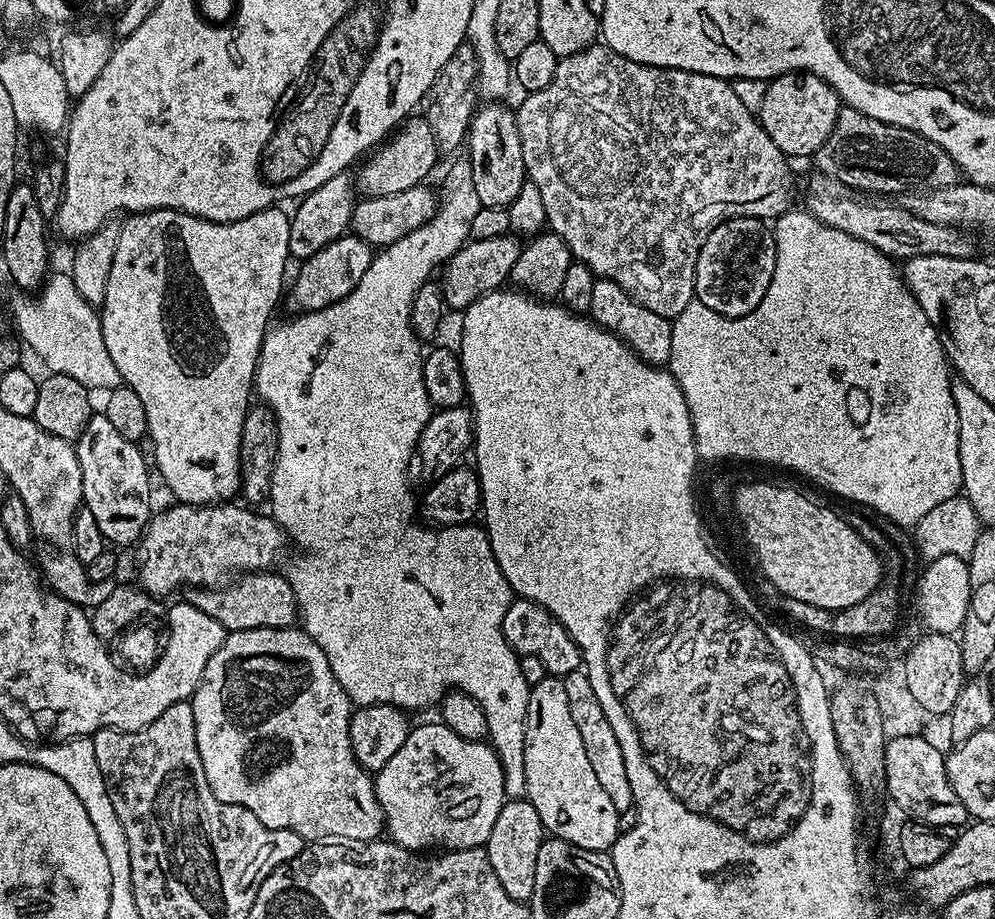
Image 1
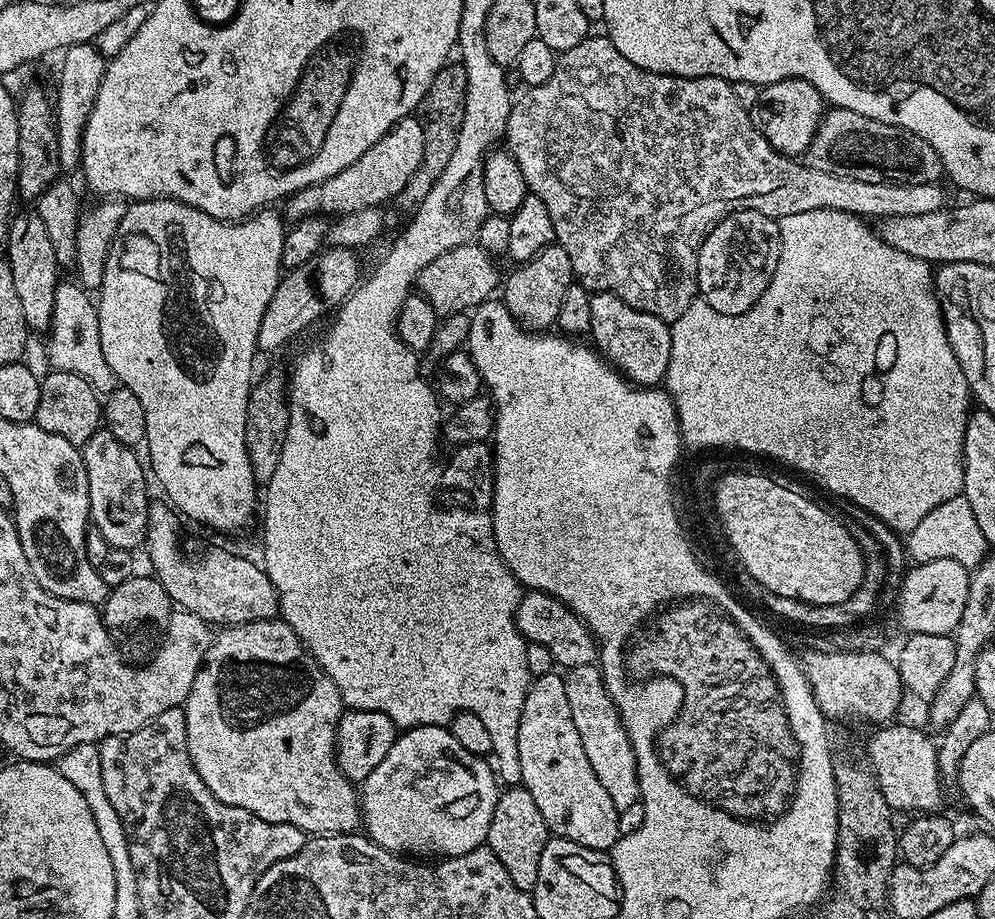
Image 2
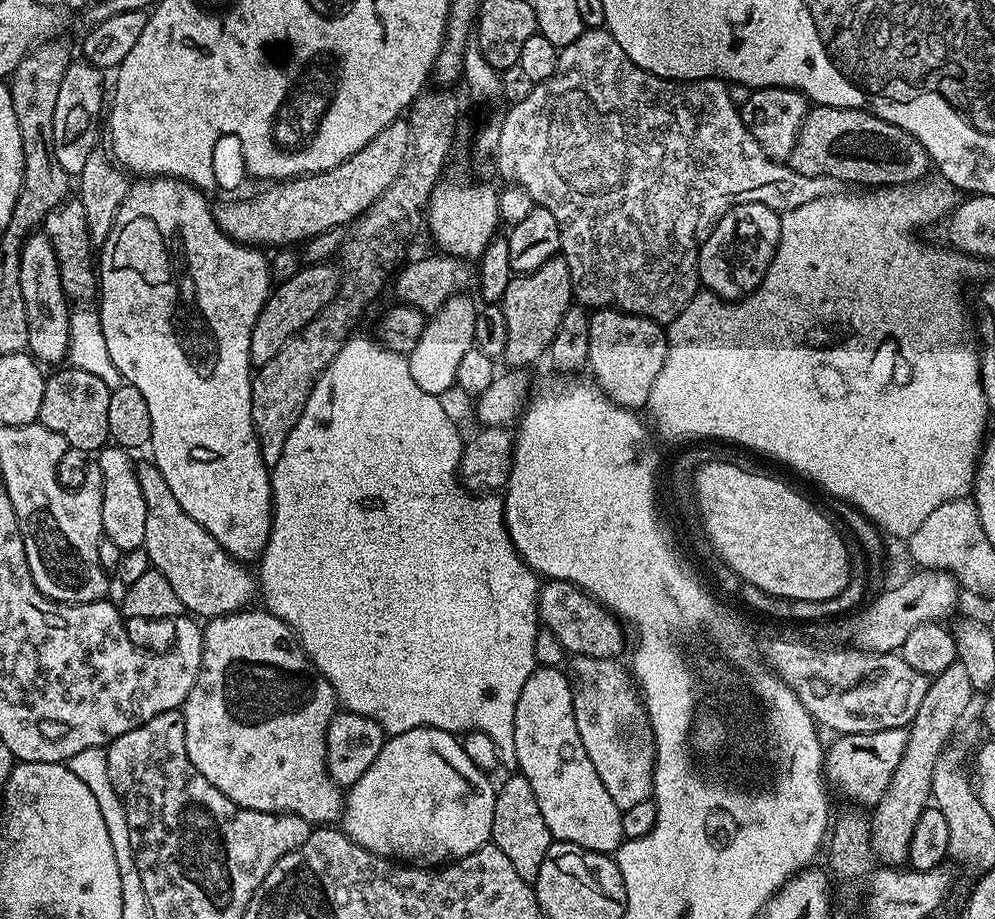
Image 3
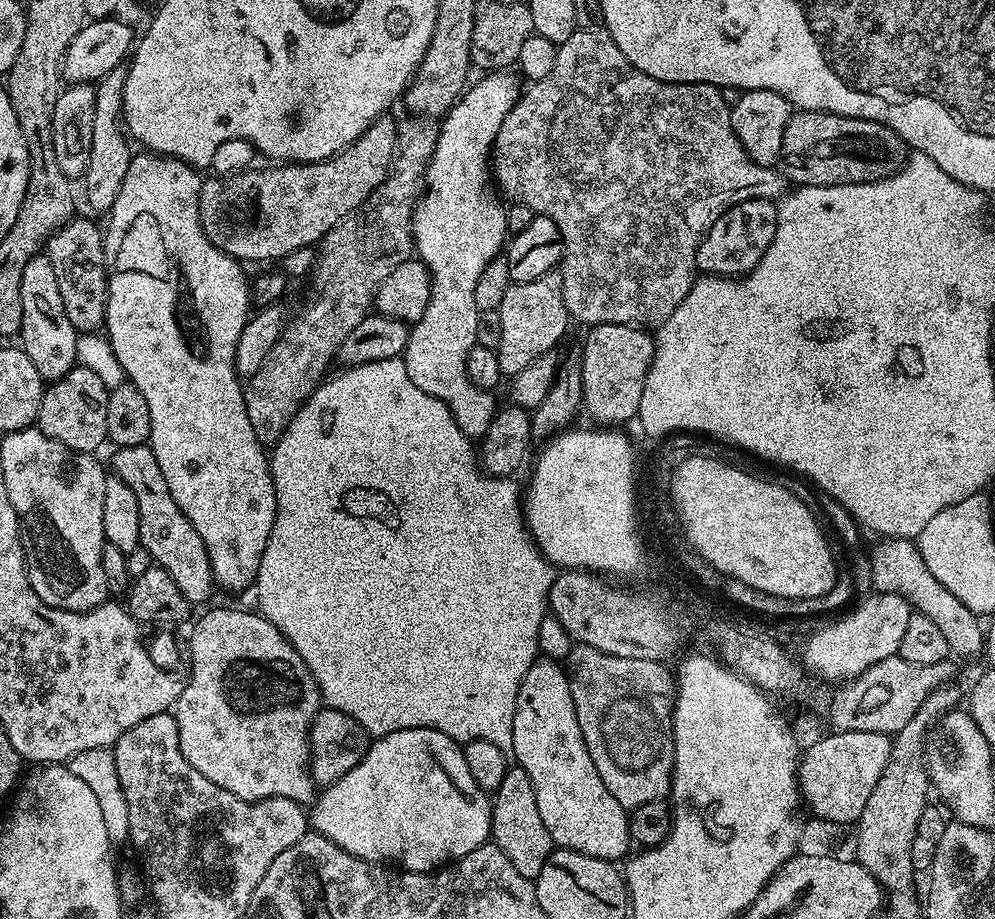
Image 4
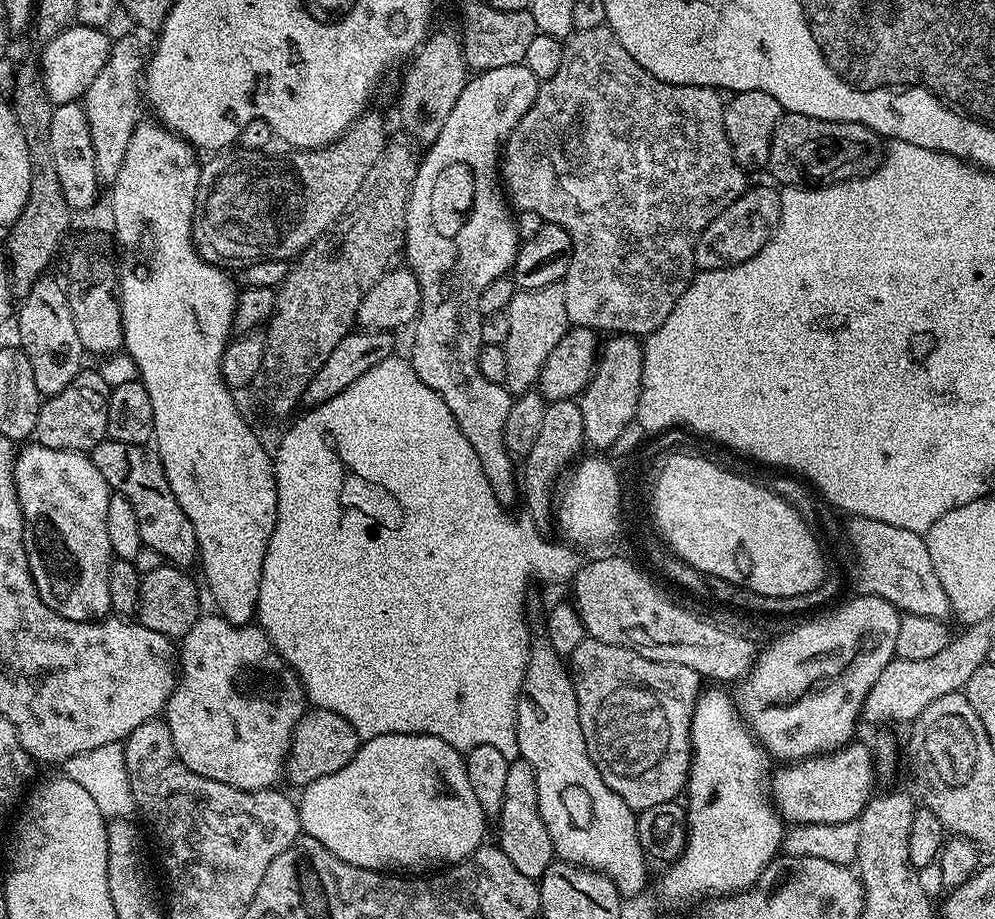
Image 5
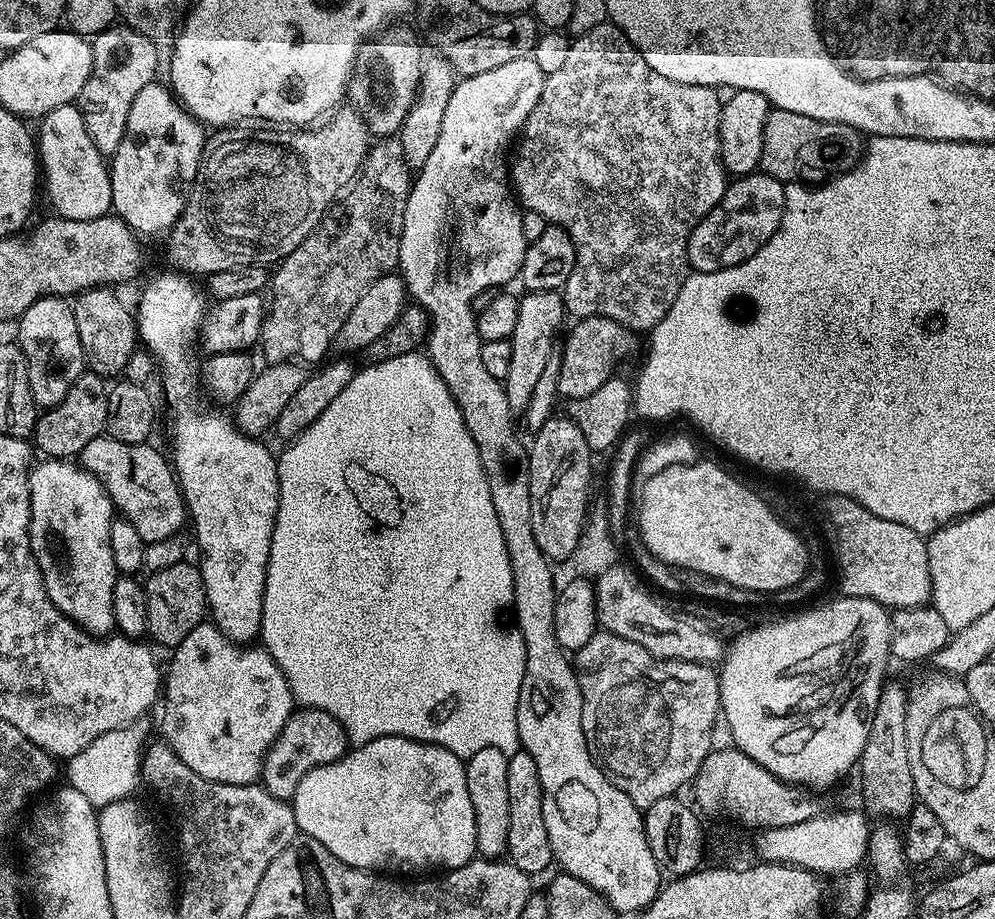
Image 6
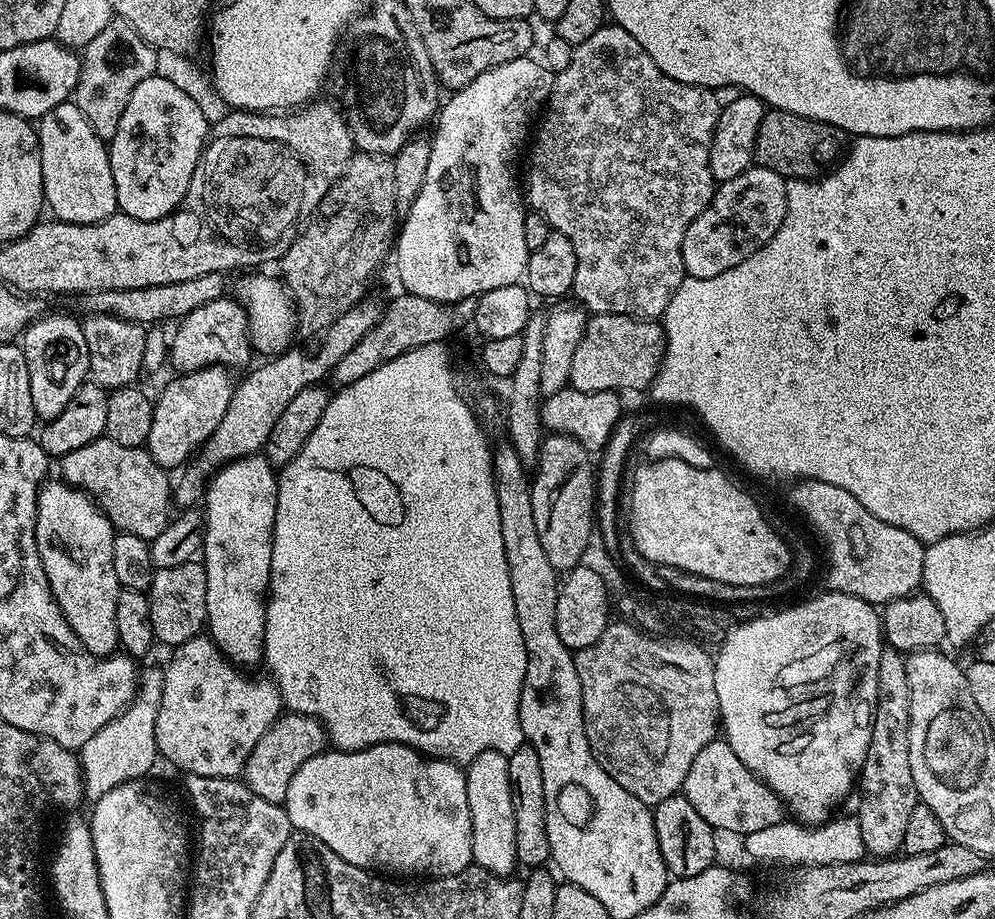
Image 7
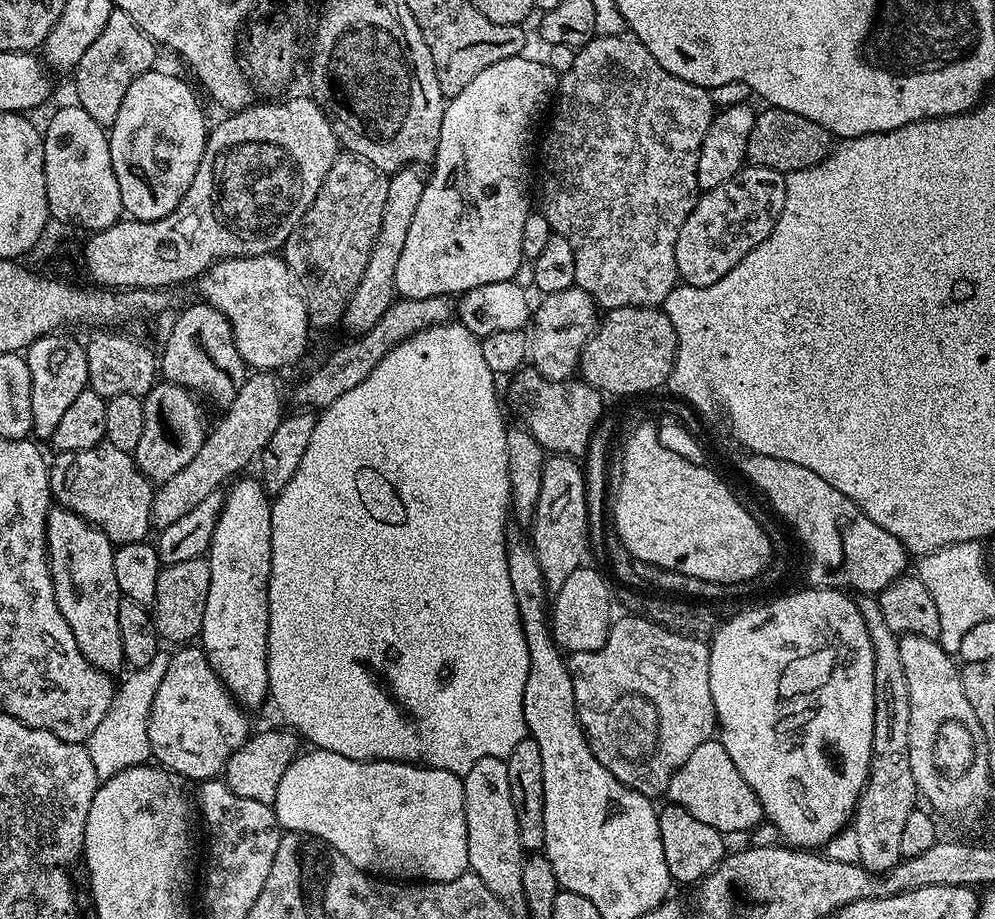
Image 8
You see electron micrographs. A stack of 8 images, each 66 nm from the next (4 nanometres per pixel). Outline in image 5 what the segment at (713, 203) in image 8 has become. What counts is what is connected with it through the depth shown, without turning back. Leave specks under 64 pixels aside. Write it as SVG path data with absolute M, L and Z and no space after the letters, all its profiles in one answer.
M749 187L733 204L726 206L726 210L722 210L722 214L718 214L718 218L706 226L706 230L702 230L696 243L697 269L714 270L738 266L754 258L754 254L766 246L780 217L780 194L775 187L772 188Z

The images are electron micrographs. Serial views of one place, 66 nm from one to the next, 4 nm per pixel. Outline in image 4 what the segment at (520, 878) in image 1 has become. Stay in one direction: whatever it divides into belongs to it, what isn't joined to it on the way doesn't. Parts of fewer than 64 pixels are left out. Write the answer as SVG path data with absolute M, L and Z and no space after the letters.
M519 766L509 767L508 773L496 787L490 800L492 806L491 843L496 844L510 858L510 862L522 874L522 878L535 881L536 876L546 866L548 856L554 850L550 830L546 830L546 822L542 822L542 814L538 814L538 798L534 798L534 786L530 782L530 774Z

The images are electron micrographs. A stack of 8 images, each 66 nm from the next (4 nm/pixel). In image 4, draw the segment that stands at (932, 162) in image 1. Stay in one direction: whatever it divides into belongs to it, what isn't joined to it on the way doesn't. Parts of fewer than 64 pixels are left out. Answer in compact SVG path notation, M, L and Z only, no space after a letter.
M793 111L790 122L786 122L786 134L782 134L782 150L778 161L778 171L785 181L796 186L834 186L835 184L865 184L878 182L892 176L903 168L910 149L894 130L866 118L839 116L833 112Z

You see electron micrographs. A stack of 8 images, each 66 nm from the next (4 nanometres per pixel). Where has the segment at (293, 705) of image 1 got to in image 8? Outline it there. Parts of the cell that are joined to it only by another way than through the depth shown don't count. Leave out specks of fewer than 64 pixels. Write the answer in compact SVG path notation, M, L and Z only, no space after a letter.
M180 646L169 655L166 674L162 683L158 685L158 694L154 694L154 706L150 706L150 746L152 747L151 759L161 768L170 772L177 772L185 781L203 782L219 777L223 773L226 762L234 750L238 750L248 741L249 713L236 703L228 688L216 675L210 666L203 647Z

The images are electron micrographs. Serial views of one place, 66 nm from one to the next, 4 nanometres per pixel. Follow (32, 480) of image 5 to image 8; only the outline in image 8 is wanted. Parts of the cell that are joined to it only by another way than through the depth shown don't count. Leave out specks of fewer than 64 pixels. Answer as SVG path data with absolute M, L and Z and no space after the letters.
M69 508L48 509L46 522L48 567L52 569L54 598L62 618L72 627L78 650L98 670L116 674L125 667L122 634L118 634L118 578L114 578L114 545L100 528L74 514Z

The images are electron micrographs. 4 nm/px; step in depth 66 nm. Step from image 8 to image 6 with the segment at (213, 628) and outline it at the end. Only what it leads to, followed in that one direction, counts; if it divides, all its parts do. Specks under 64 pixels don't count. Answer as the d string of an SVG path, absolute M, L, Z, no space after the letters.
M168 270L161 276L156 276L144 288L144 293L140 296L140 305L135 305L134 315L136 317L136 331L138 340L146 349L153 361L158 362L158 372L164 375L164 400L168 403L168 408L172 411L172 452L170 451L170 463L176 474L176 482L180 486L180 491L184 494L184 506L187 515L190 517L190 524L196 527L196 544L200 547L200 556L204 561L199 561L198 567L204 579L204 589L208 599L208 612L210 613L211 623L216 625L216 629L222 634L226 634L236 644L251 645L260 635L260 623L262 622L262 610L264 609L264 587L268 577L268 555L270 554L270 542L274 534L276 525L276 515L278 514L278 498L280 497L280 483L278 482L278 470L276 469L277 457L272 456L272 452L266 445L260 444L259 439L244 435L231 419L228 420L220 412L211 412L206 405L200 404L200 392L202 396L202 368L196 364L195 356L198 353L198 333L200 326L204 322L206 315L206 303L204 304L205 293L202 291L195 279L181 274L176 270Z

